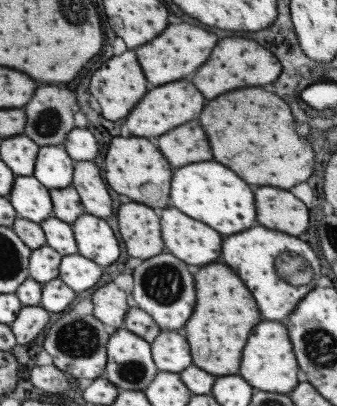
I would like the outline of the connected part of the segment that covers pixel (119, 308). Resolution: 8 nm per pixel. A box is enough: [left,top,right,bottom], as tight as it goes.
[91,282,128,329]

